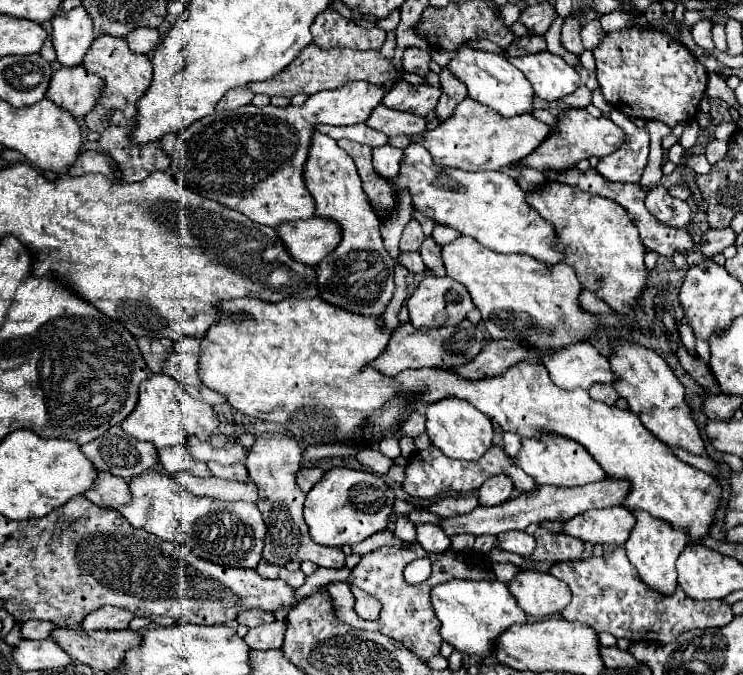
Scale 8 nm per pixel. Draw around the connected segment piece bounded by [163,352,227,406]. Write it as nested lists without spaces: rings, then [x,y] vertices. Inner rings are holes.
[[[173,352],[167,360],[165,360],[165,366],[163,366],[163,372],[165,374],[171,374],[181,386],[185,386],[185,390],[201,400],[201,402],[207,402],[209,406],[217,406],[217,404],[225,404],[227,400],[217,394],[217,392],[211,392],[205,384],[201,384],[199,376],[197,376],[197,368],[199,368],[199,362],[197,362],[197,354],[185,354],[185,352]]]

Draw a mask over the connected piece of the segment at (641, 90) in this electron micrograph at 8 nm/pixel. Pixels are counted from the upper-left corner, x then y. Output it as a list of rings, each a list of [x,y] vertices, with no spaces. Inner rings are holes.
[[[637,24],[607,32],[601,44],[593,48],[593,56],[603,96],[629,118],[659,120],[673,128],[697,114],[707,88],[707,70],[667,32],[657,32],[653,26]]]

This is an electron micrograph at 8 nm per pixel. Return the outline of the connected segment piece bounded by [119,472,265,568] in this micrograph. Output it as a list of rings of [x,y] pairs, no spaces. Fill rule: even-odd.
[[[161,472],[141,474],[129,480],[129,490],[131,502],[121,506],[119,514],[129,520],[133,528],[147,530],[169,542],[185,544],[195,556],[221,566],[257,568],[265,538],[265,524],[257,504],[197,498],[181,488],[173,476]]]

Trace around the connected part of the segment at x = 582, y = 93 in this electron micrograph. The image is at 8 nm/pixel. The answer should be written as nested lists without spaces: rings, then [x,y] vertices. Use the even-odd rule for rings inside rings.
[[[581,86],[581,88],[577,88],[577,92],[571,92],[569,96],[563,96],[561,102],[565,102],[571,108],[585,108],[587,104],[591,104],[591,90]]]

